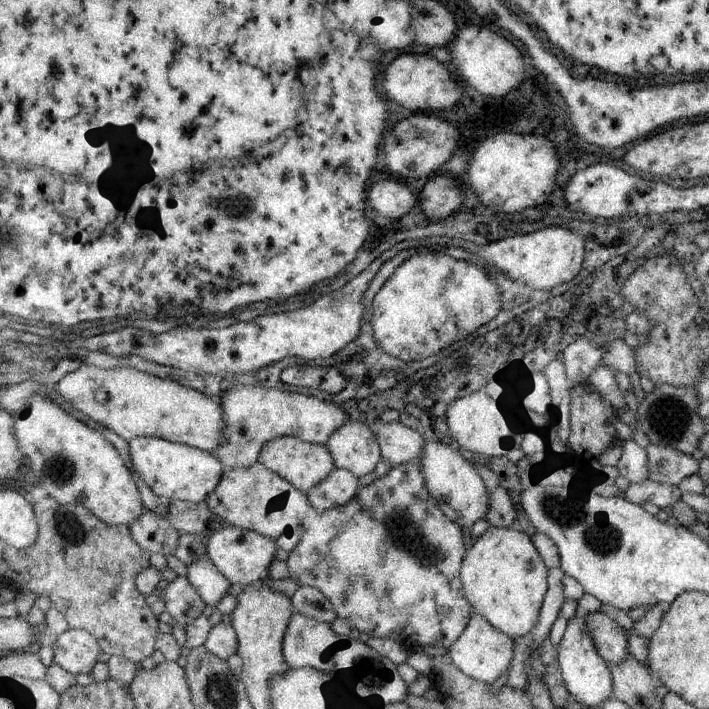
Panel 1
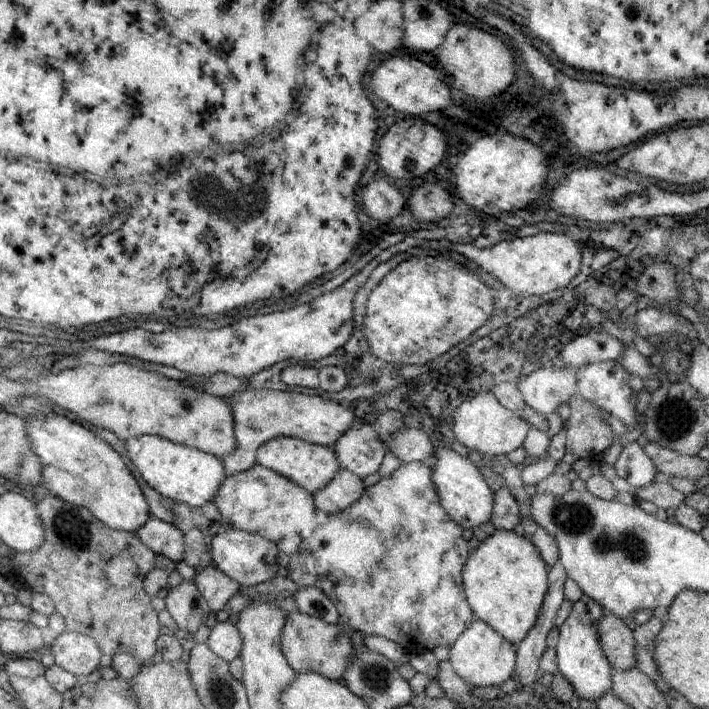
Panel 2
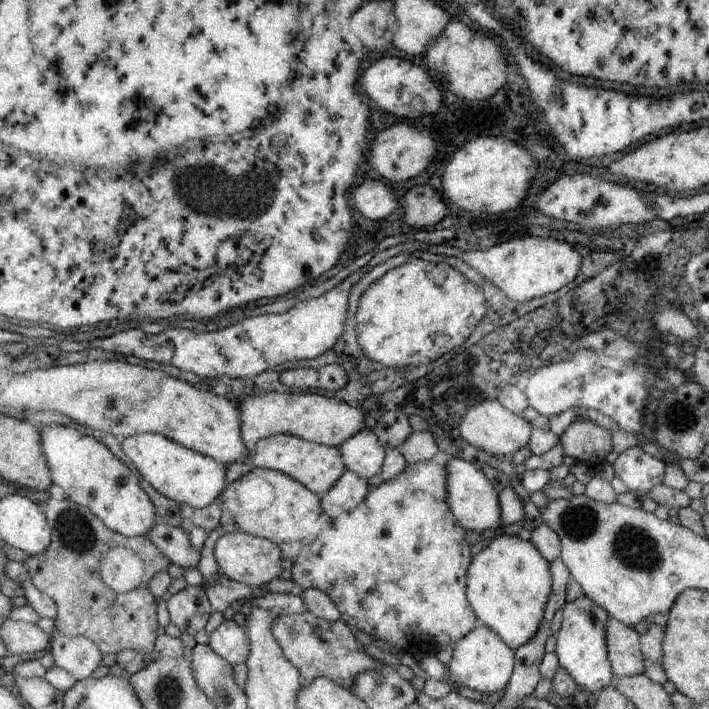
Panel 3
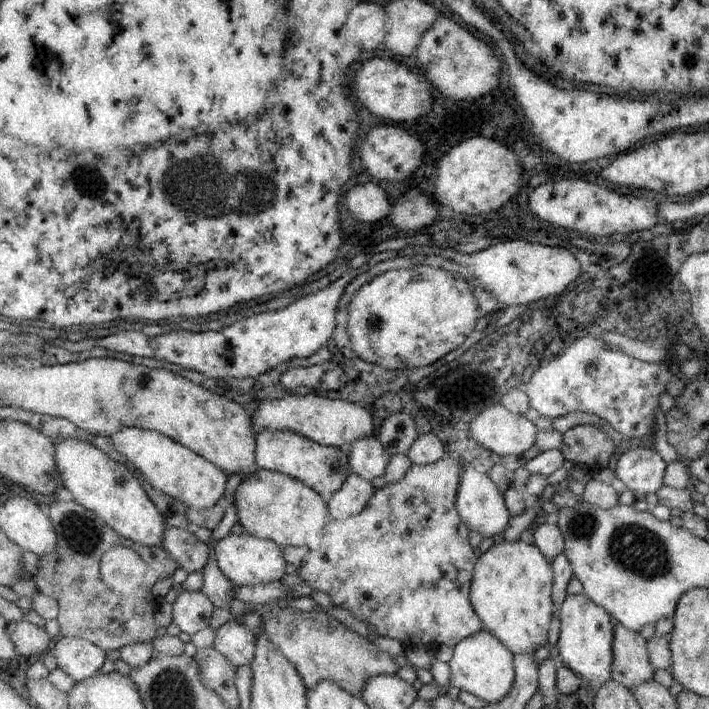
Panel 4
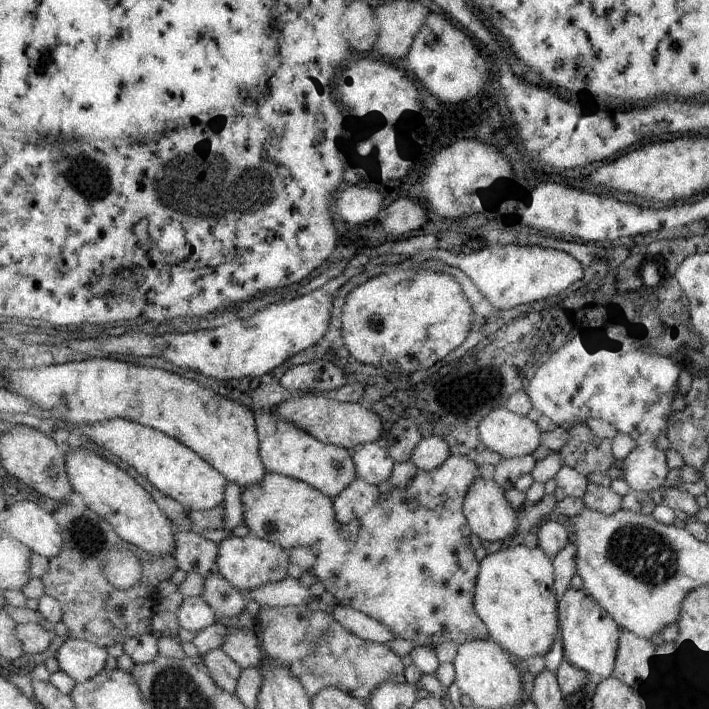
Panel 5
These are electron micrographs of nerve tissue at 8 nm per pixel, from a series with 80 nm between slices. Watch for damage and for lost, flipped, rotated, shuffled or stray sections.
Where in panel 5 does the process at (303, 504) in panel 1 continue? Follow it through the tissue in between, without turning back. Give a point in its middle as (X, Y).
(281, 510)

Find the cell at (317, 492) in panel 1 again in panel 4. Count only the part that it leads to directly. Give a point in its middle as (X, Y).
(355, 494)

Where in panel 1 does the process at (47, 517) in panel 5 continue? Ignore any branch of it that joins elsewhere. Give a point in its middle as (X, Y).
(10, 517)

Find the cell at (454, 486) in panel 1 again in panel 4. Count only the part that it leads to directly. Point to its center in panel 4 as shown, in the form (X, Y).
(480, 503)

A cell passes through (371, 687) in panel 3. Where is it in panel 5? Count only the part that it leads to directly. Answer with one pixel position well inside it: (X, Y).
(391, 702)

